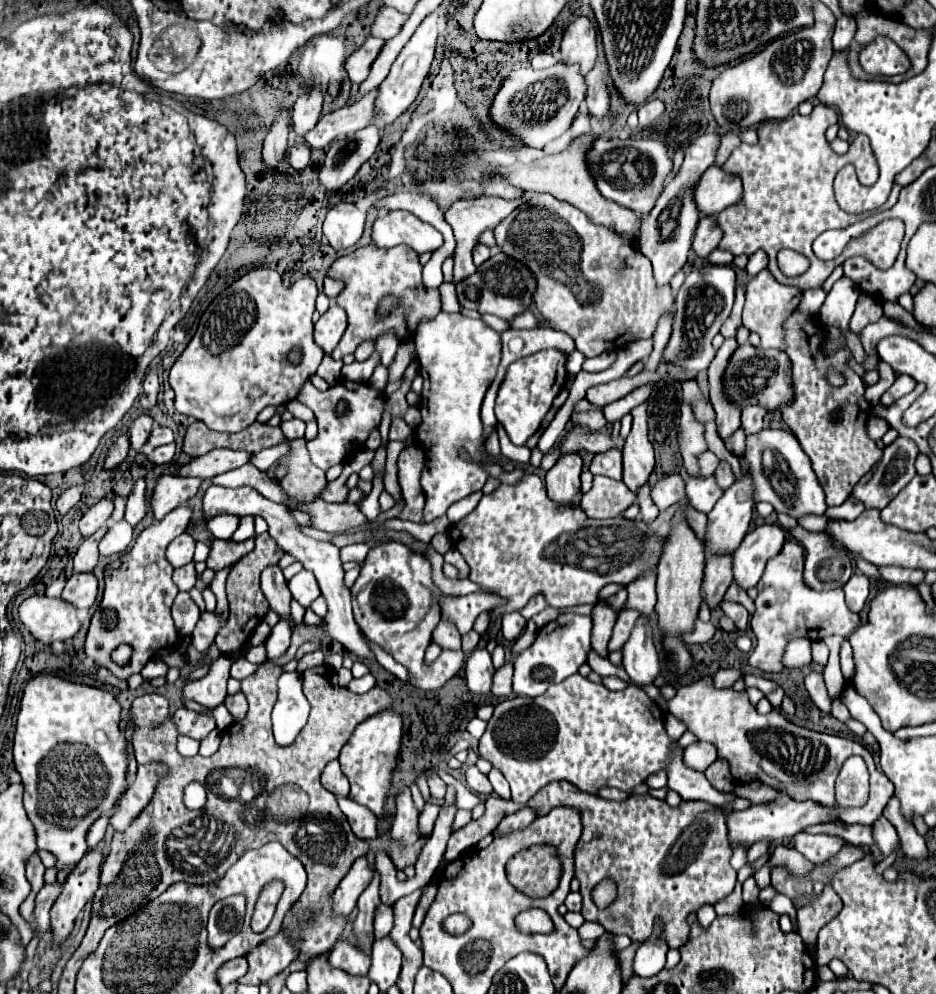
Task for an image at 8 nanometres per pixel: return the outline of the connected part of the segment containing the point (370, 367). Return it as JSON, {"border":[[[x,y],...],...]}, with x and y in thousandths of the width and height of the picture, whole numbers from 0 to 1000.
{"border":[[[402,353],[395,361],[391,361],[387,365],[378,363],[374,367],[368,367],[365,369],[365,379],[374,381],[374,383],[387,383],[387,385],[391,385],[397,379],[397,375],[400,375],[400,371],[404,367],[406,367],[406,355]]]}

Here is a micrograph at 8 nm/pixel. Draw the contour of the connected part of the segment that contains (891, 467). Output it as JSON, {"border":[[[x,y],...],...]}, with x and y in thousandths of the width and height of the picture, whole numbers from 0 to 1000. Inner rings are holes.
{"border":[[[959,440],[953,448],[949,448],[944,452],[944,458],[938,464],[938,468],[921,484],[917,484],[912,488],[908,500],[919,504],[919,506],[923,506],[925,512],[938,512],[938,514],[944,512],[953,504],[953,500],[959,498],[962,492],[966,492],[972,486],[972,482],[979,478],[979,472],[976,472],[979,458],[981,458],[979,448],[972,442],[968,442],[968,440]]]}

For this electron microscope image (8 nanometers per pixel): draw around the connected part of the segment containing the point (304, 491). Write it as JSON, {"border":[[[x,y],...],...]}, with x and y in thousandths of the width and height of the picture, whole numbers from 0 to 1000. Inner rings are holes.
{"border":[[[312,442],[308,444],[308,448],[310,448],[308,454],[310,464],[306,478],[299,482],[299,490],[310,500],[308,510],[321,514],[323,506],[333,506],[342,502],[342,496],[346,494],[350,484],[348,474],[344,474],[331,464],[325,442]]]}

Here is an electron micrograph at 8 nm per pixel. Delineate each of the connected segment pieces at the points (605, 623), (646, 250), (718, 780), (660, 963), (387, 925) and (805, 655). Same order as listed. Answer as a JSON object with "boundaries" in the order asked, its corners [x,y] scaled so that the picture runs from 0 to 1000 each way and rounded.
{"boundaries":[[[[639,605],[632,613],[632,623],[635,623],[635,637],[632,637],[632,649],[635,649],[635,655],[643,661],[650,661],[650,645],[654,641],[654,633],[656,633],[656,627],[658,627],[658,615]]],[[[754,134],[741,140],[733,148],[733,158],[724,174],[718,182],[712,184],[712,190],[707,192],[705,200],[701,202],[701,208],[694,212],[694,216],[686,222],[686,242],[684,253],[697,263],[699,267],[699,281],[703,287],[712,287],[733,265],[735,253],[739,248],[741,232],[748,222],[748,210],[741,202],[741,190],[752,172],[763,166],[765,152],[769,148],[769,136],[767,134]]],[[[763,766],[756,774],[754,774],[754,784],[767,794],[767,796],[771,796],[771,798],[780,798],[782,794],[784,794],[784,784],[782,784],[782,780],[780,780],[780,774],[778,774],[778,770],[776,770],[776,766]]],[[[701,923],[699,939],[679,957],[677,979],[684,981],[684,983],[697,983],[697,981],[705,979],[712,971],[714,951],[712,951],[712,945],[707,941],[707,931],[709,931],[709,927],[705,923]]],[[[406,910],[404,912],[404,921],[402,921],[402,927],[400,927],[400,941],[406,945],[410,941],[417,939],[419,935],[419,912],[415,910]]],[[[846,643],[840,649],[840,655],[835,659],[838,671],[859,671],[868,665],[865,661],[865,643]]]]}

